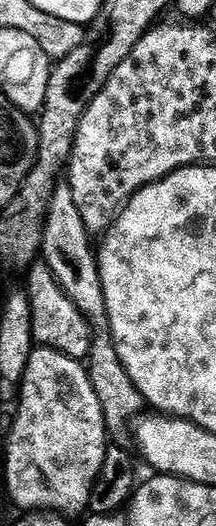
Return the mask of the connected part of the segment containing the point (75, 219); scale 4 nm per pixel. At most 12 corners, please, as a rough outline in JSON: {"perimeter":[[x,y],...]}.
{"perimeter":[[69,184],[47,210],[40,258],[91,327],[107,325],[96,246]]}

